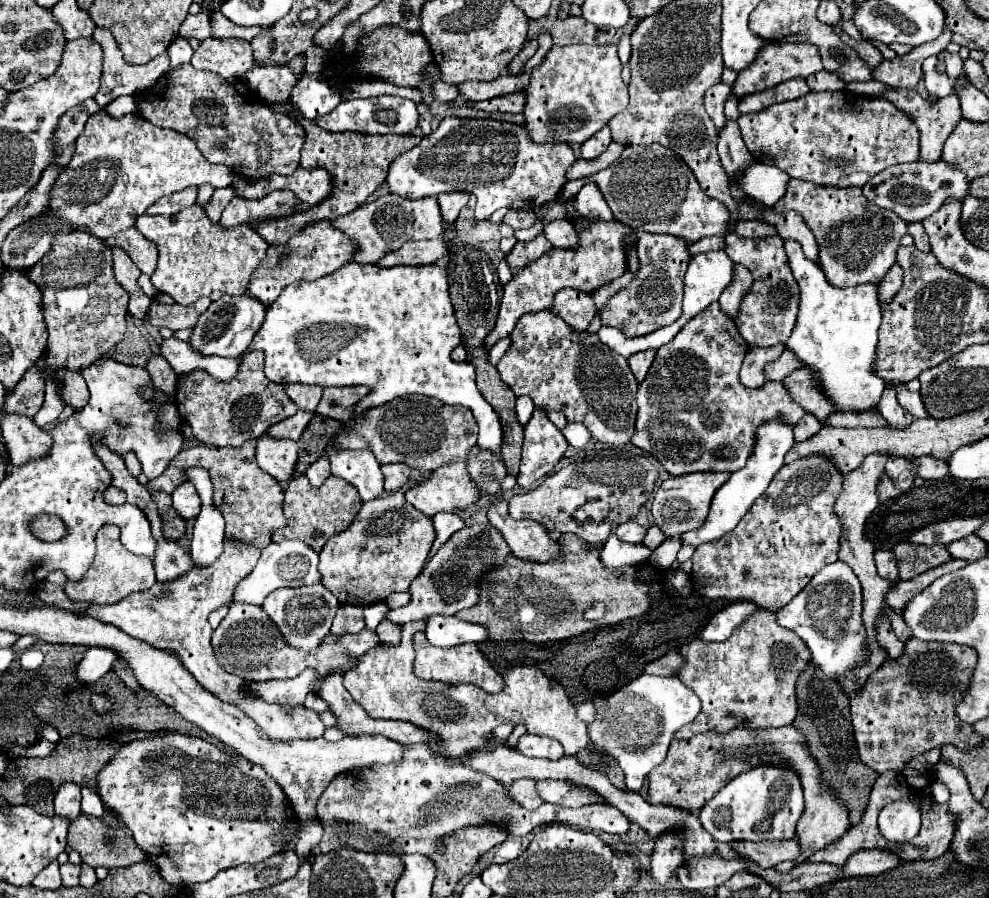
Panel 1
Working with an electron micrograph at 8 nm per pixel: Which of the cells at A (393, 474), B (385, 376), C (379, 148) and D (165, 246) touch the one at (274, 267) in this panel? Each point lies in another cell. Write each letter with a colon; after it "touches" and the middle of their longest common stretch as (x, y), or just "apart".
A: apart
B: touches (308, 280)
C: touches (300, 230)
D: touches (256, 268)

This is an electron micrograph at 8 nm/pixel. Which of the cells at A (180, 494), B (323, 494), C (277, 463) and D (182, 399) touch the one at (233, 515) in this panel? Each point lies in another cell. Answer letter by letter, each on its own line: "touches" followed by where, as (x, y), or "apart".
A: touches (178, 486)
B: touches (283, 514)
C: touches (263, 469)
D: touches (237, 445)

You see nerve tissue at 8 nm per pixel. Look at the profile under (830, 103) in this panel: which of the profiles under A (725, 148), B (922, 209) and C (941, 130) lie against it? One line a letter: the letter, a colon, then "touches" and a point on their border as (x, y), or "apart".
A: touches (743, 141)
B: touches (889, 167)
C: touches (911, 120)

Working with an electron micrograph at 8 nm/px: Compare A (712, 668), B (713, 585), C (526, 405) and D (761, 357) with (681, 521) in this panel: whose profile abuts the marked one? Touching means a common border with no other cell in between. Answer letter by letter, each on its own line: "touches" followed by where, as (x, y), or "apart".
A: apart
B: apart
C: apart
D: apart

